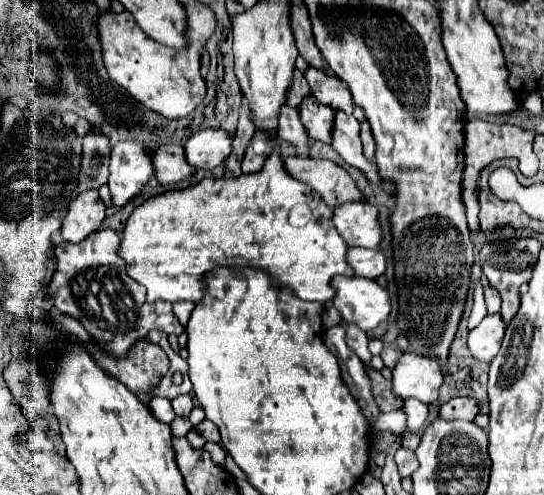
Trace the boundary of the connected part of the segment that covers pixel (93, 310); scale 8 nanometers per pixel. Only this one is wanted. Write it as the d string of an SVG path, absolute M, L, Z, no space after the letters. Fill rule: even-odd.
M102 228L78 244L58 244L54 250L58 268L48 284L48 296L62 314L80 320L102 348L124 356L126 350L150 330L160 328L178 336L184 332L184 326L174 316L172 304L146 302L146 288L126 274L126 264L118 256L118 250L120 234L112 228Z

